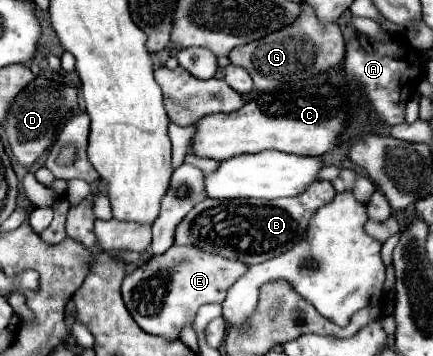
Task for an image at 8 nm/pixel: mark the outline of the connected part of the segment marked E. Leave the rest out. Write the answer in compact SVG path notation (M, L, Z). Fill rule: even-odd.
M171 245L163 255L153 255L123 279L123 301L137 325L157 337L177 339L185 325L191 325L197 309L205 303L223 303L229 287L249 269L239 259L225 259L199 247Z

